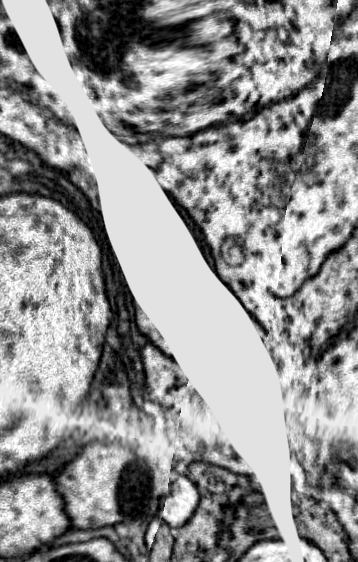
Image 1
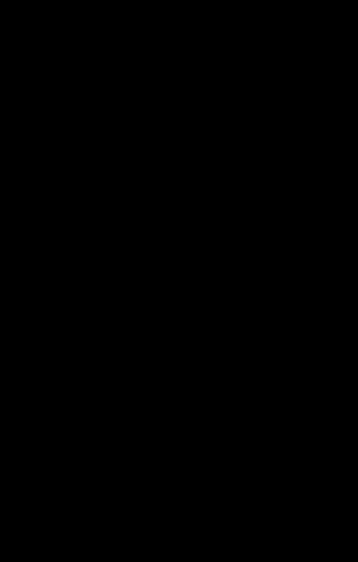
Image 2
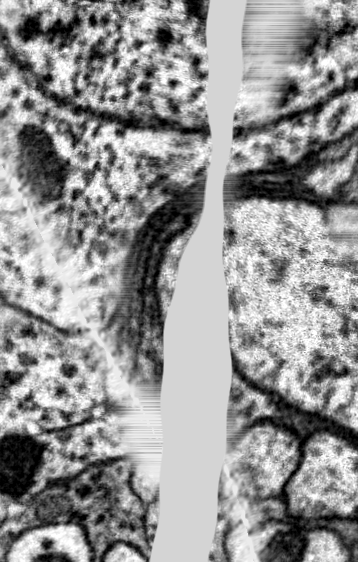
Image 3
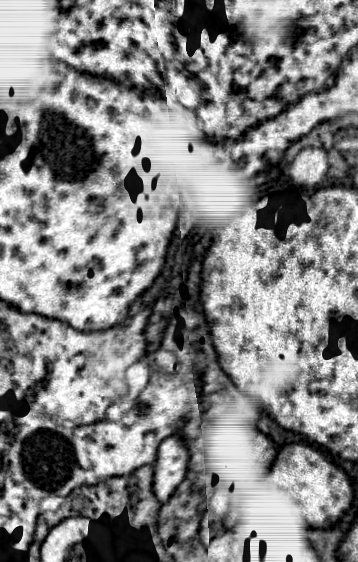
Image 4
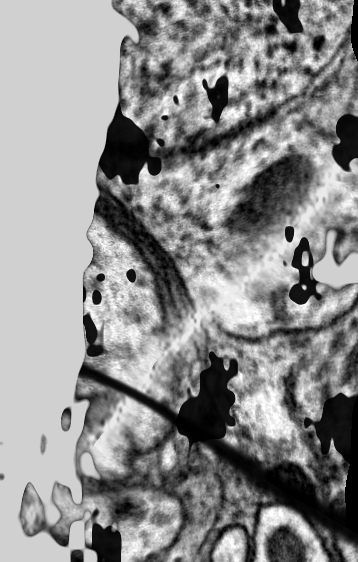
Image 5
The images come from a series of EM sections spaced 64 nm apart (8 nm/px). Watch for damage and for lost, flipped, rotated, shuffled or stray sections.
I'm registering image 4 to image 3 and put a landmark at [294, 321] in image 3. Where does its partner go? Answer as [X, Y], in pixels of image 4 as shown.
[279, 330]

